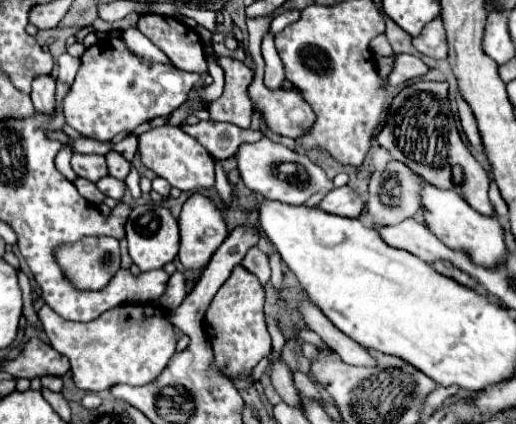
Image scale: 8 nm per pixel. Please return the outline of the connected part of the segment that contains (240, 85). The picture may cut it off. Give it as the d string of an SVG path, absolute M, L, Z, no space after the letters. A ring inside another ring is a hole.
M204 47L207 57L215 57L215 63L225 71L225 91L223 95L207 105L211 121L227 121L241 129L249 129L253 103L247 95L247 87L253 81L253 71L233 57L217 57L213 47Z

